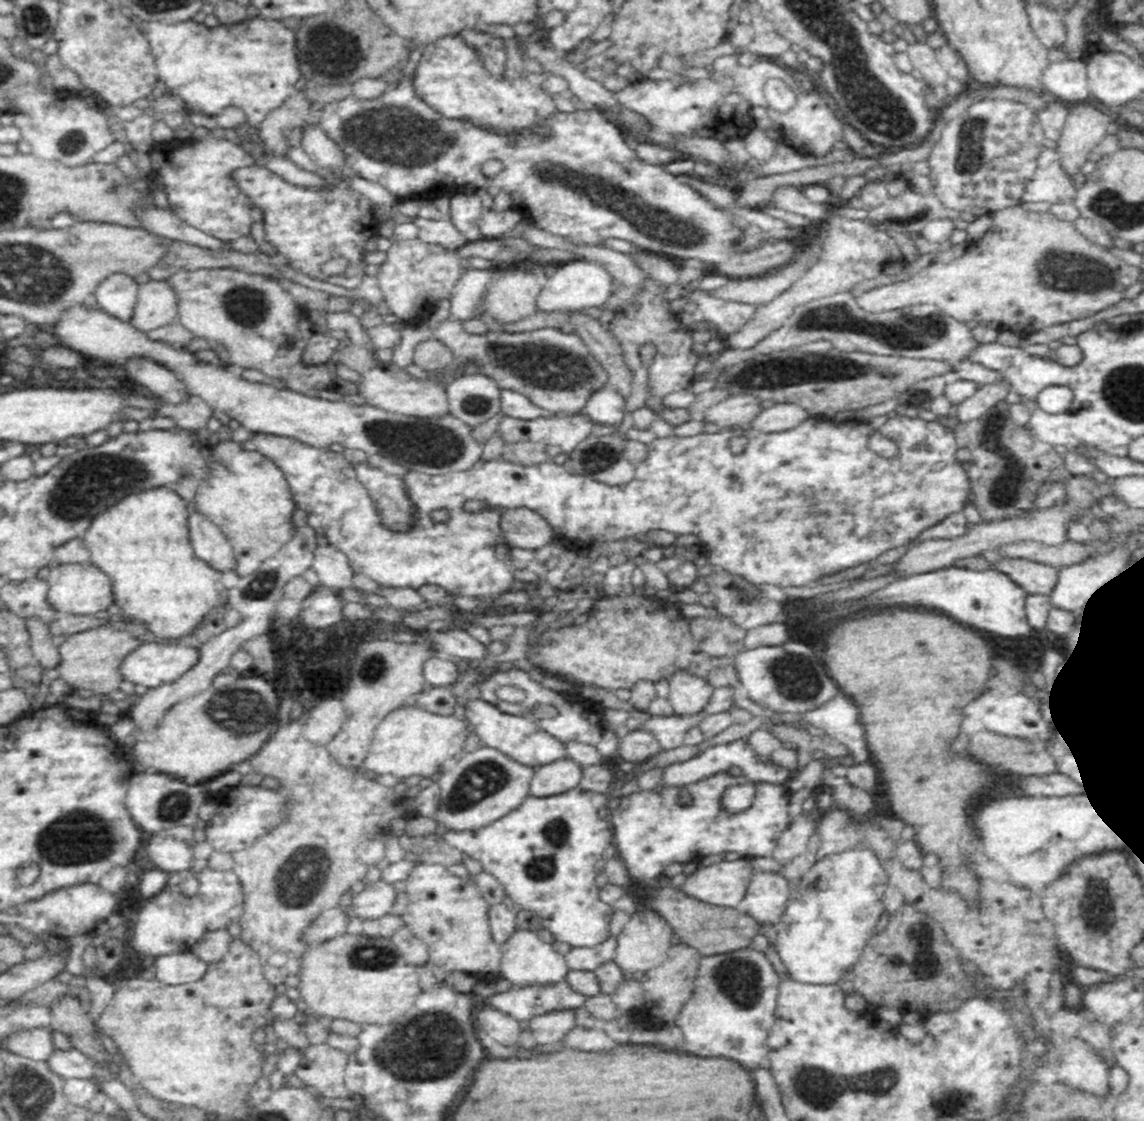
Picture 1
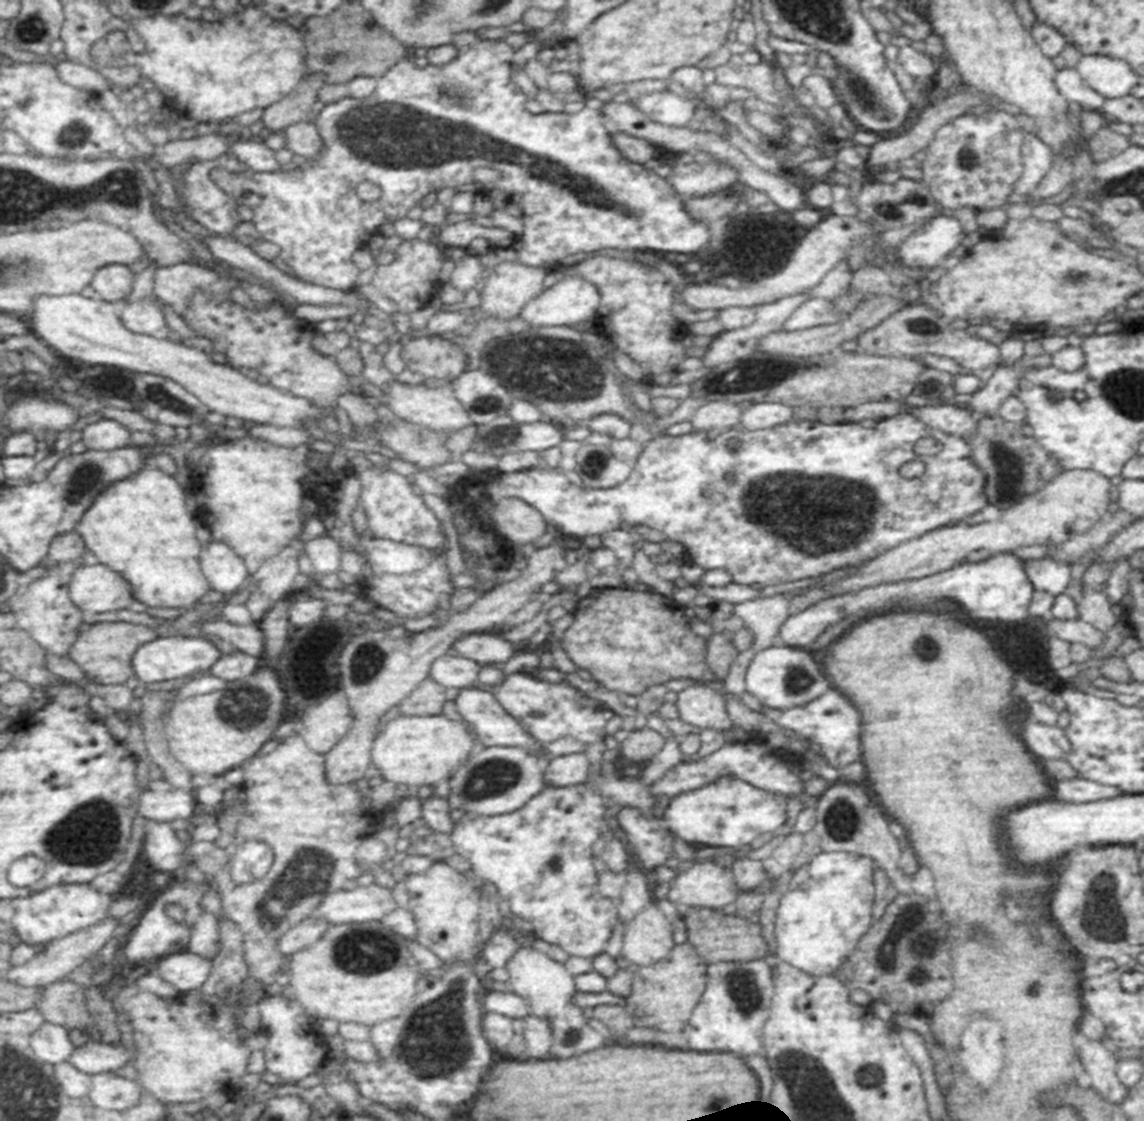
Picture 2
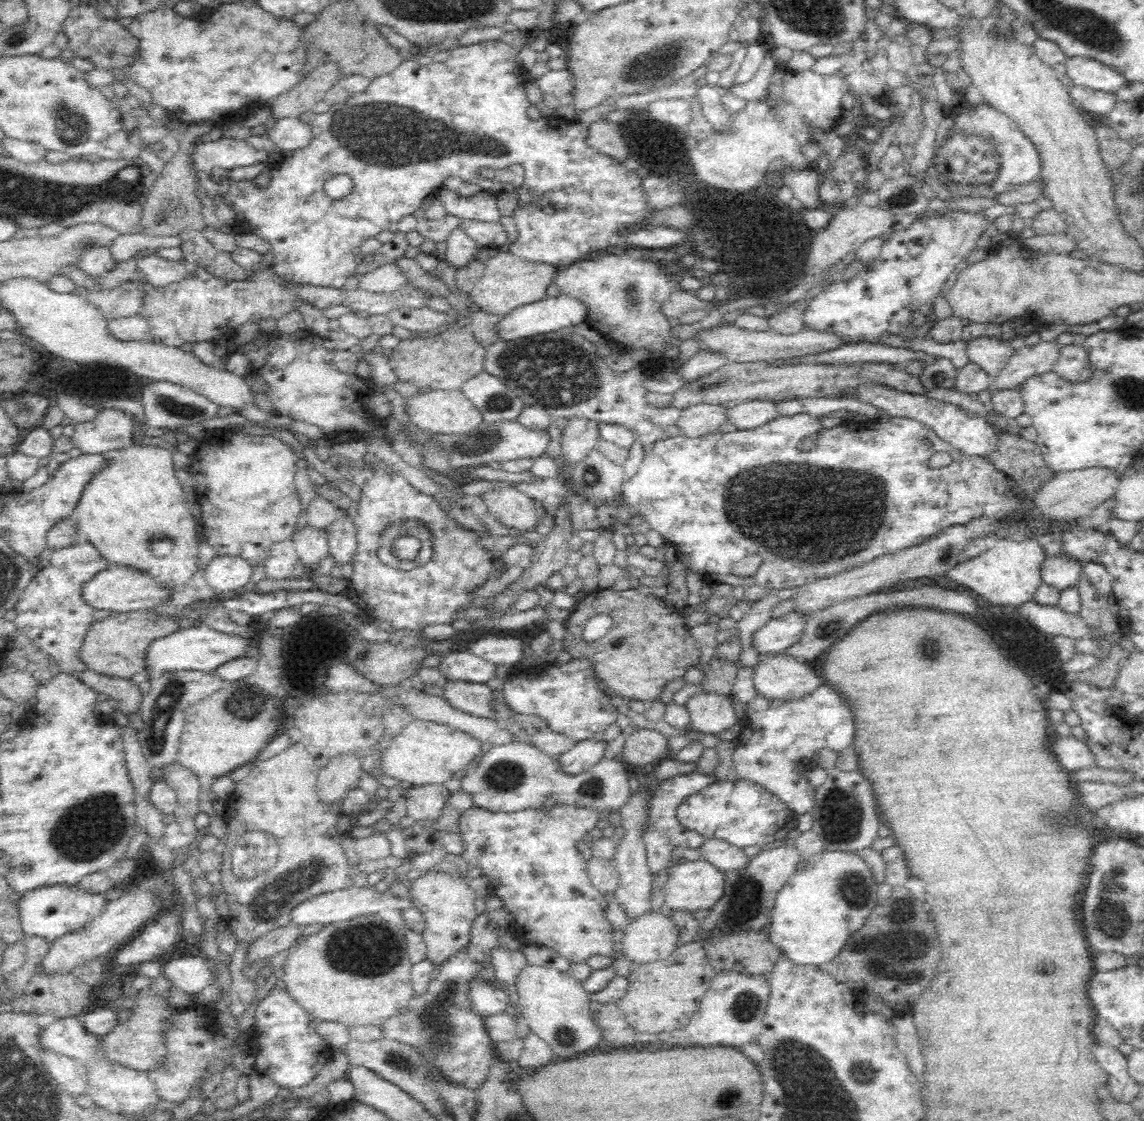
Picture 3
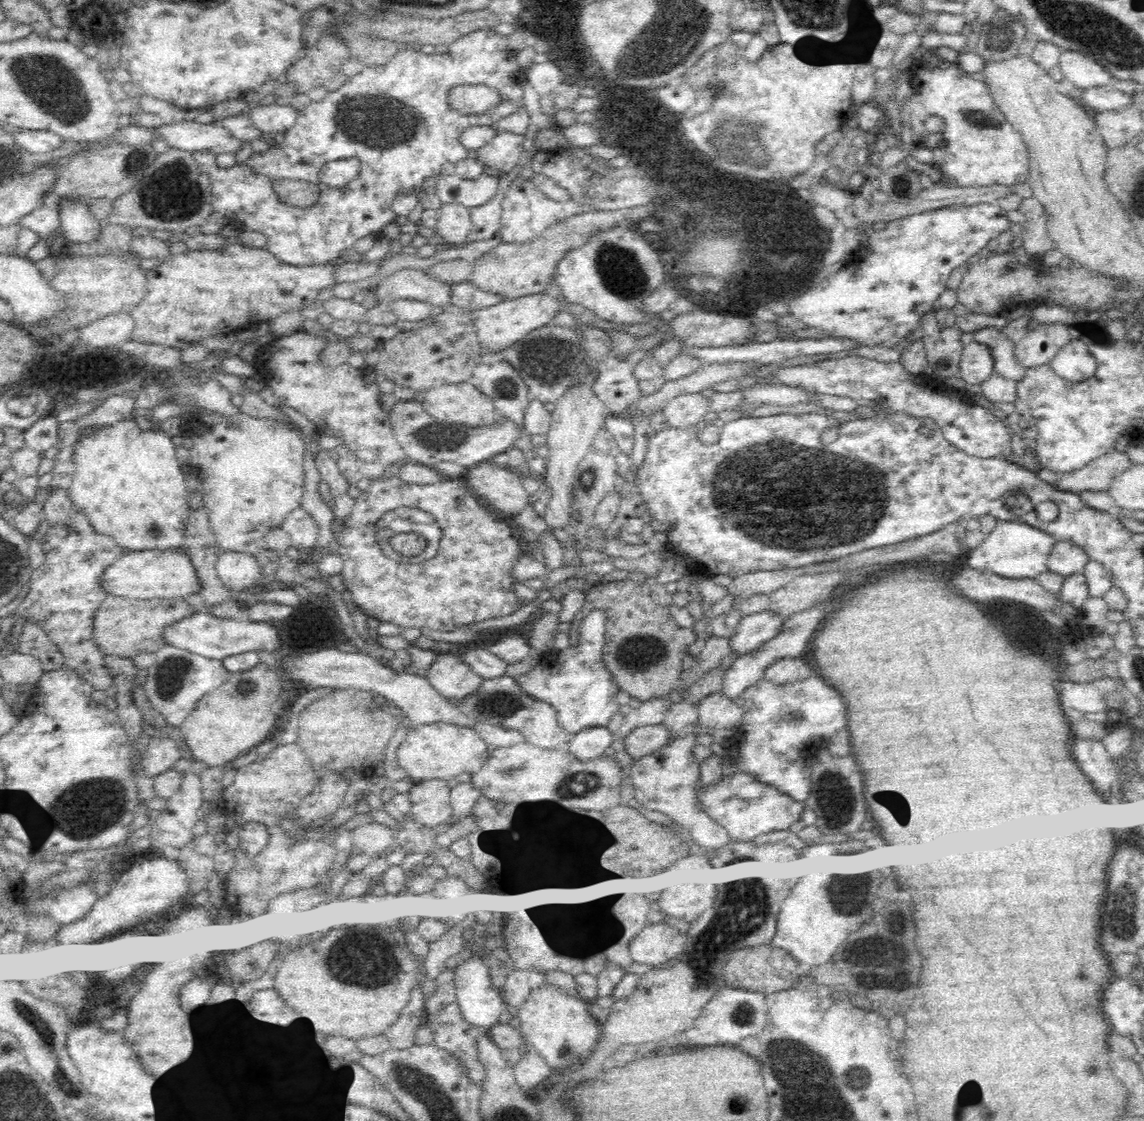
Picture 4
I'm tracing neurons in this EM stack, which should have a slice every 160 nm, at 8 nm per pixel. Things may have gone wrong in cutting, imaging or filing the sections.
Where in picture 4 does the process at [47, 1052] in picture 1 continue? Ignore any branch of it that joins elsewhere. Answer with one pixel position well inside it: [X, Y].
[118, 1085]

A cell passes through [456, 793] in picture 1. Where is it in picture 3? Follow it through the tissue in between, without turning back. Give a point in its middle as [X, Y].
[515, 777]

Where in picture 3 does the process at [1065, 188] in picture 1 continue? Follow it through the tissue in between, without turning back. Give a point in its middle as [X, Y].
[1019, 163]

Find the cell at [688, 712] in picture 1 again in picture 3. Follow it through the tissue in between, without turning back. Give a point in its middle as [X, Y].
[709, 713]

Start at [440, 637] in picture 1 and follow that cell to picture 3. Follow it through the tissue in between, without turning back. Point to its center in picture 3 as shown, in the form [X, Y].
[502, 651]

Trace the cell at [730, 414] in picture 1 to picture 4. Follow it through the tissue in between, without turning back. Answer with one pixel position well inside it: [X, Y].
[685, 411]

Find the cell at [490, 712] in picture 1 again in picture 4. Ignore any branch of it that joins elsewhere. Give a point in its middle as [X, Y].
[449, 674]

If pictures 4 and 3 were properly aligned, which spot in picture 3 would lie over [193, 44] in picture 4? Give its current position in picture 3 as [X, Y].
[195, 58]

